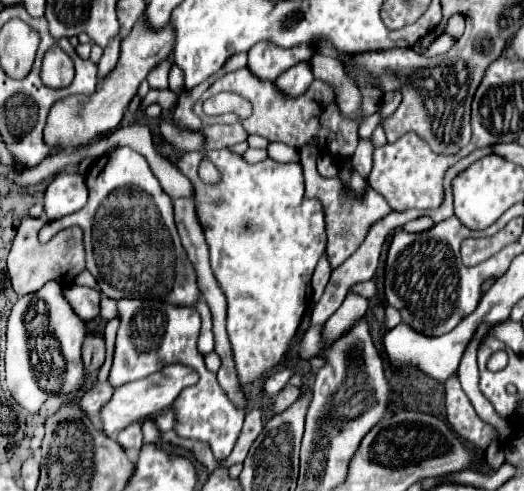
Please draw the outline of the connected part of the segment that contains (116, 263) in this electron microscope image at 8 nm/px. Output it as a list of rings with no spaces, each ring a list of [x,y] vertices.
[[[117,148],[93,160],[87,170],[89,202],[75,214],[47,222],[39,238],[49,242],[57,228],[77,224],[85,234],[87,270],[95,276],[101,292],[109,298],[157,298],[173,306],[195,306],[201,298],[195,270],[185,264],[185,248],[173,222],[171,198],[163,192],[147,160],[131,150]]]

